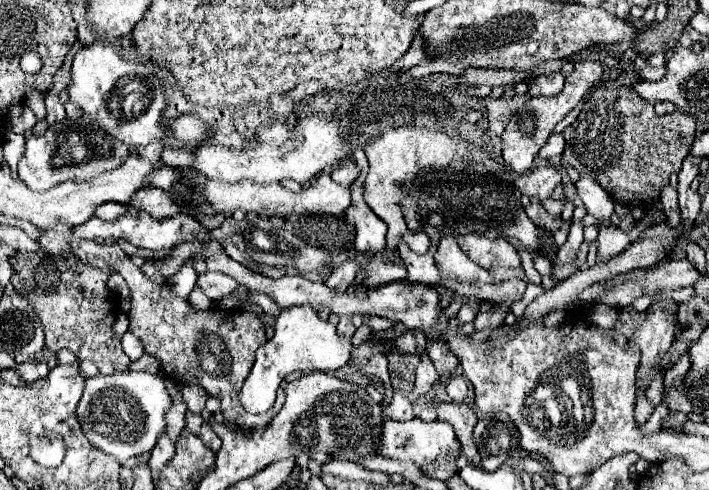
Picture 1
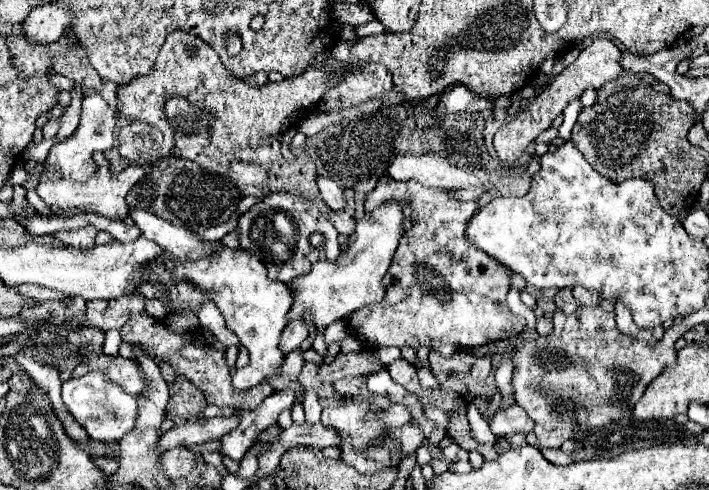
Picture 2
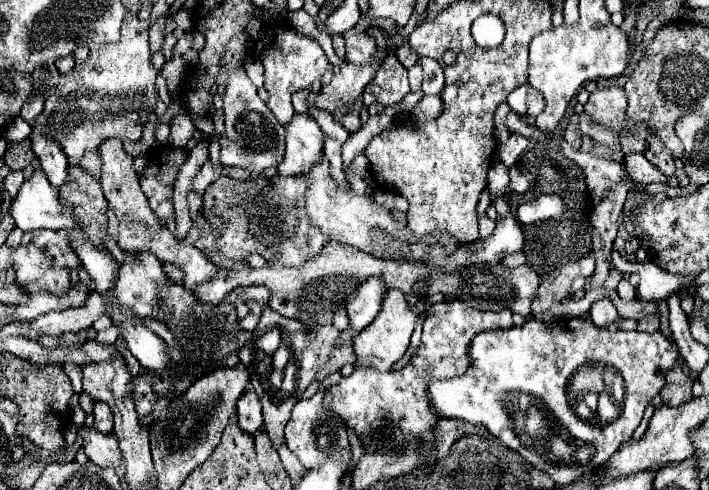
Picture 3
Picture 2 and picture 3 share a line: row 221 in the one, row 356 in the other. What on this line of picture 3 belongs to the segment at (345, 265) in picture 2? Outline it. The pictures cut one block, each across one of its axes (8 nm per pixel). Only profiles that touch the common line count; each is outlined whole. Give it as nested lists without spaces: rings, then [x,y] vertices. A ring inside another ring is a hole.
[[[388,290],[384,294],[384,300],[382,300],[382,310],[374,318],[374,322],[354,338],[354,352],[356,352],[356,358],[358,358],[356,364],[374,366],[374,368],[378,368],[382,372],[390,370],[390,366],[394,362],[398,362],[404,356],[404,352],[408,350],[410,336],[412,336],[412,332],[416,328],[416,322],[418,322],[416,308],[410,308],[406,304],[402,292]]]

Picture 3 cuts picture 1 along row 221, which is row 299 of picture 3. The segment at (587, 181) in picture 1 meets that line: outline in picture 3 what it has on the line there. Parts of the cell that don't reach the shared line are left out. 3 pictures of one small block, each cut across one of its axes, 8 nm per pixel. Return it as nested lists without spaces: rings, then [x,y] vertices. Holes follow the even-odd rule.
[[[600,298],[590,308],[590,318],[600,328],[612,324],[616,320],[616,316],[618,316],[618,312],[616,312],[616,306],[610,302],[610,298]]]

